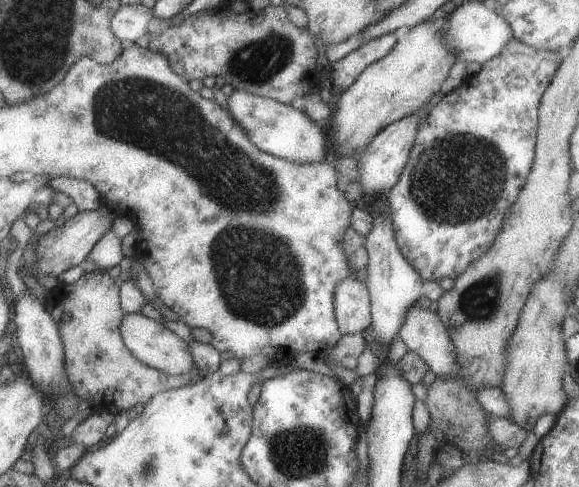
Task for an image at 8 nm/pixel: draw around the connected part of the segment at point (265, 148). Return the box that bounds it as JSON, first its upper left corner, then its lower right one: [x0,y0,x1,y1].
[226,88,328,163]

